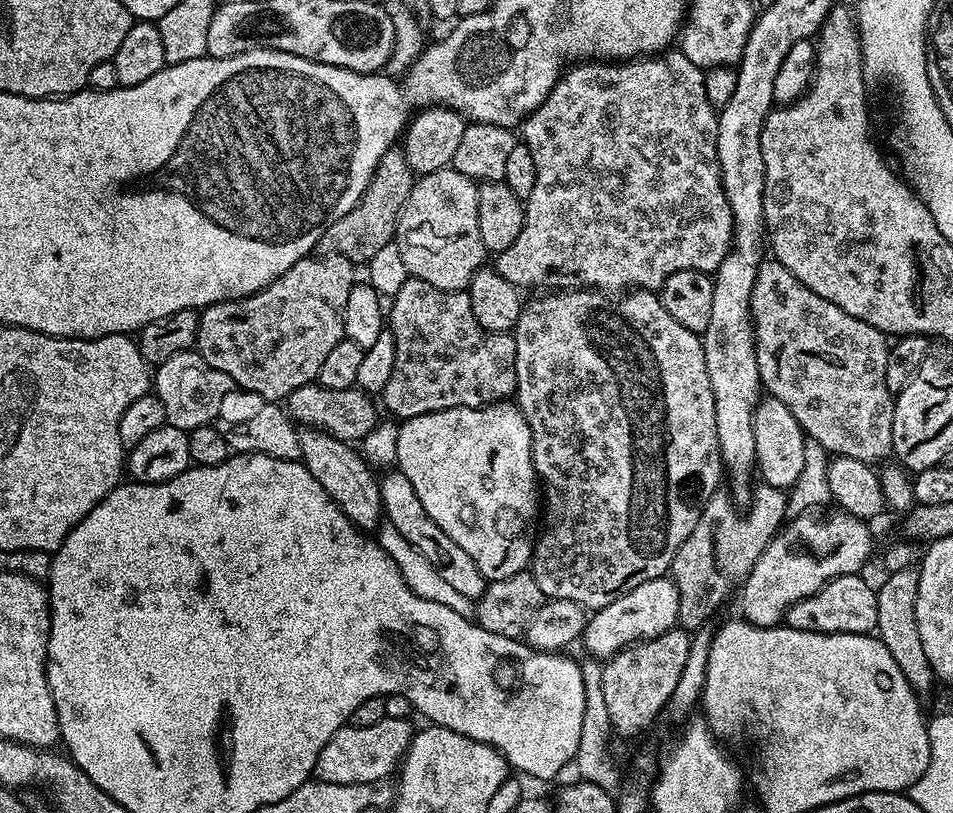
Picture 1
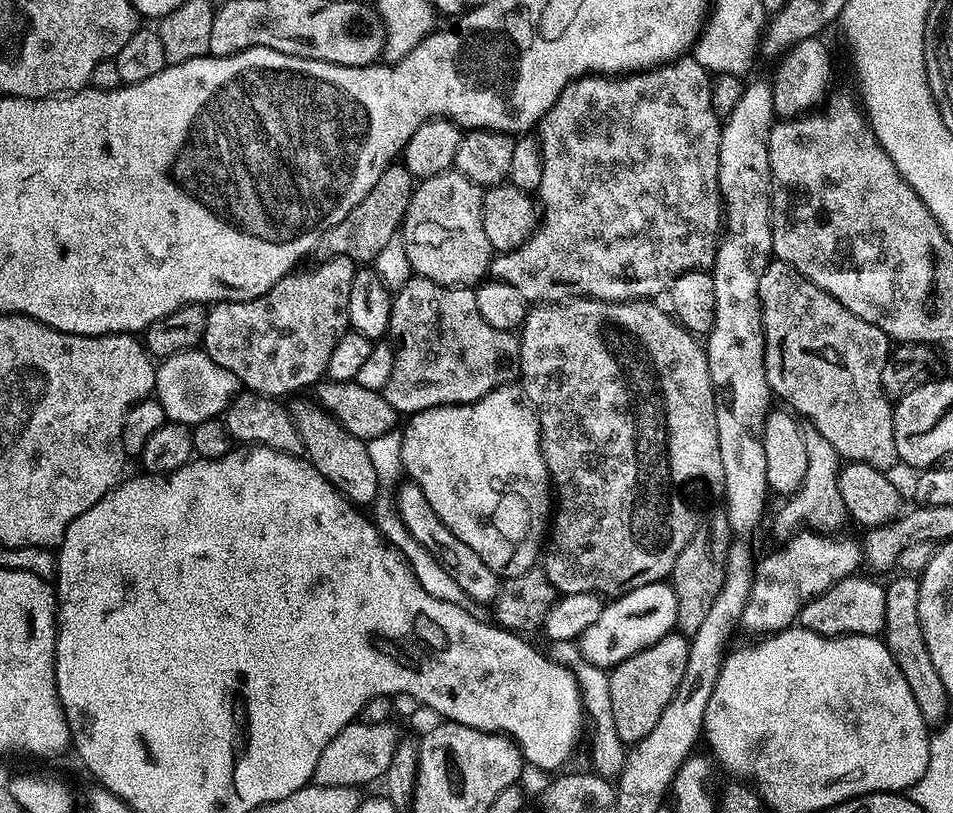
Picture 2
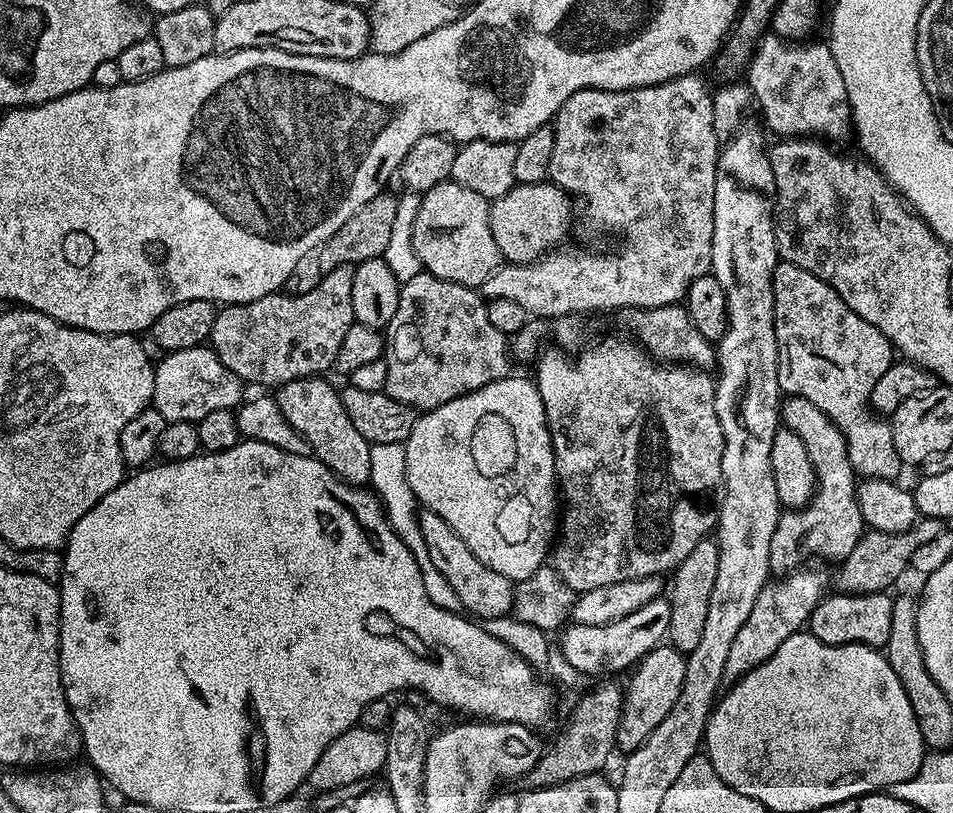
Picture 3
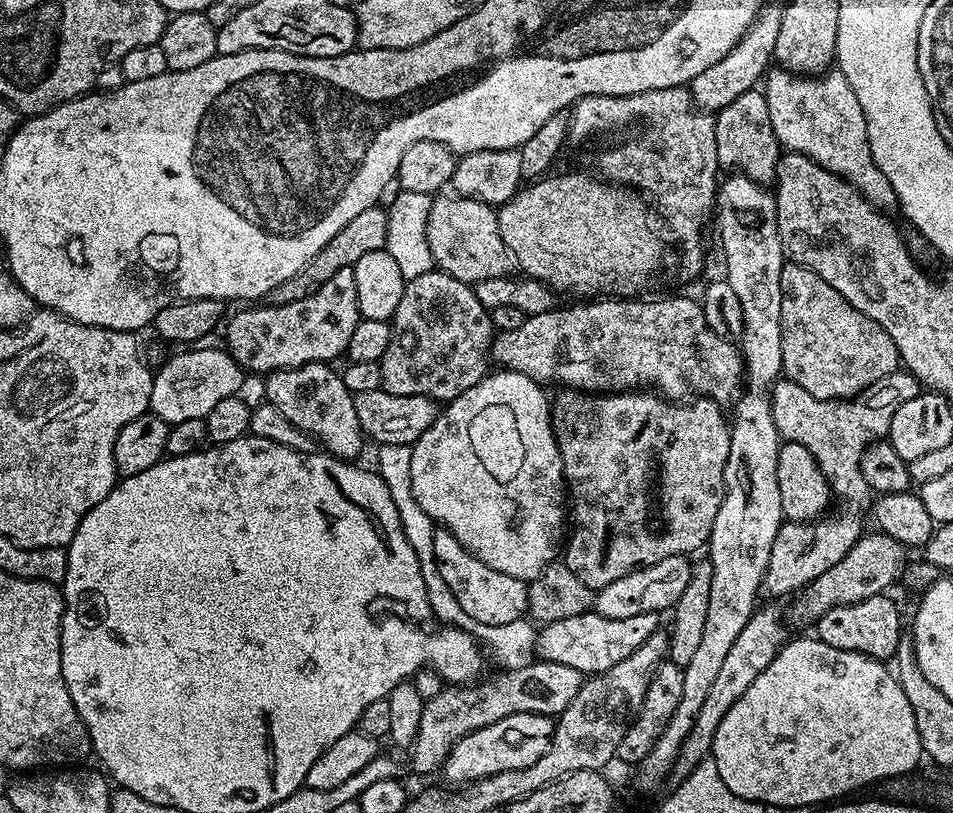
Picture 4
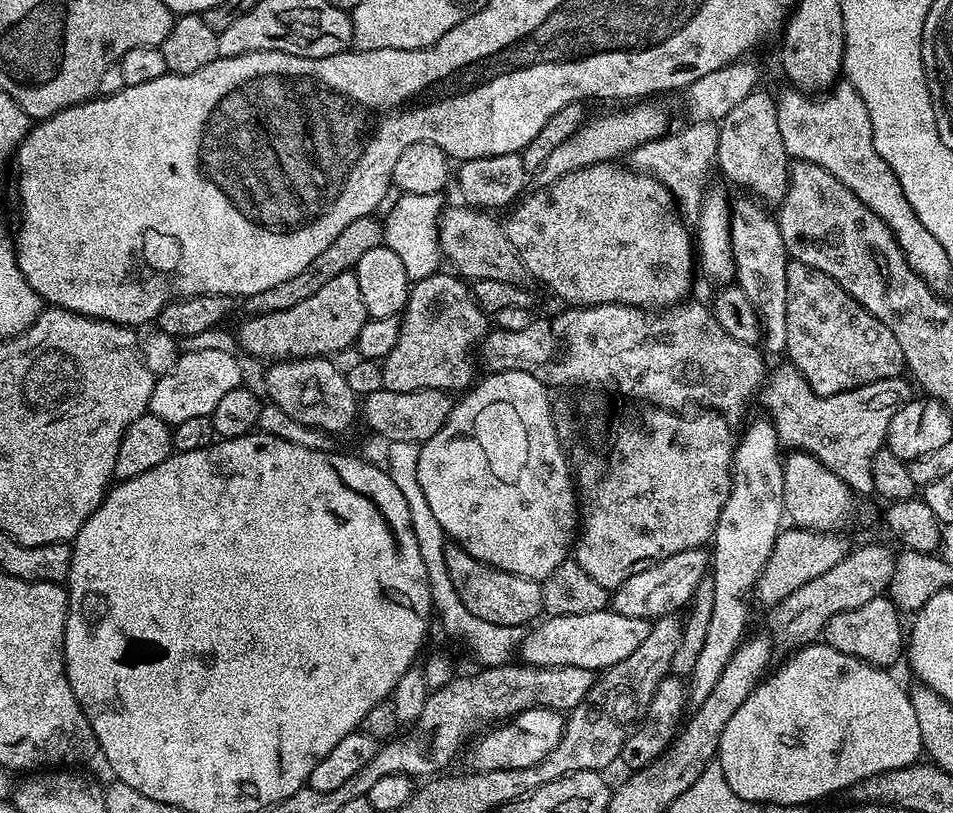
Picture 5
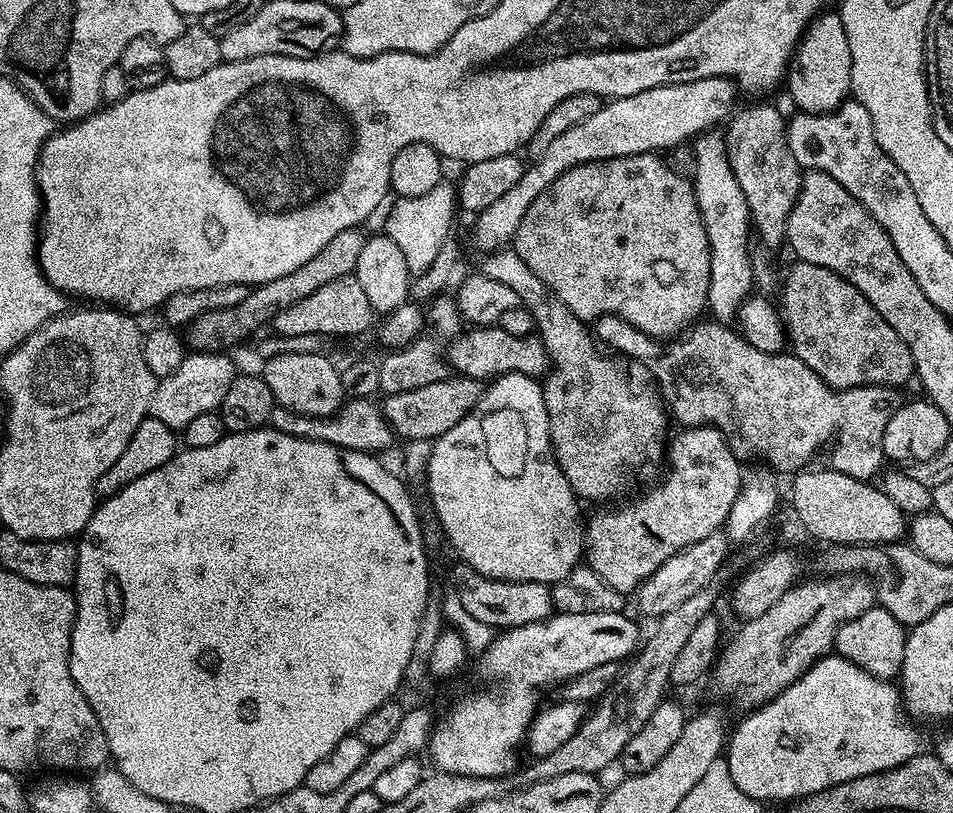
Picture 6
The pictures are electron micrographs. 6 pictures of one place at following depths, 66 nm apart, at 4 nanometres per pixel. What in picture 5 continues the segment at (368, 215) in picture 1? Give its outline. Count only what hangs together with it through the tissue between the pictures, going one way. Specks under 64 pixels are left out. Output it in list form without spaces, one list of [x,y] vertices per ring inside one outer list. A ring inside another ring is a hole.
[[[375,215],[354,218],[354,222],[350,222],[350,226],[346,226],[346,230],[342,230],[342,234],[338,234],[338,238],[330,242],[330,246],[326,246],[326,250],[322,250],[322,254],[318,254],[318,258],[314,258],[314,262],[310,262],[306,270],[302,270],[302,274],[294,274],[294,278],[286,278],[286,282],[278,282],[278,286],[270,286],[270,290],[262,290],[262,294],[247,297],[247,315],[251,317],[274,314],[274,310],[290,310],[290,306],[298,306],[298,302],[322,290],[322,286],[338,278],[338,274],[353,271],[362,254],[367,254],[369,250],[374,250],[374,246],[382,243],[384,243],[384,226]]]

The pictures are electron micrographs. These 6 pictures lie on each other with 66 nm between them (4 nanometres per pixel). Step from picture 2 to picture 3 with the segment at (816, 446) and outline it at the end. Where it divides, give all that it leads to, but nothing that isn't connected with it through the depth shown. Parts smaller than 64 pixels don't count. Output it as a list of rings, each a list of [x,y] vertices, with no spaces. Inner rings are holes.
[[[797,396],[785,399],[782,404],[782,424],[789,428],[806,446],[816,471],[816,495],[812,512],[812,528],[787,528],[781,526],[774,530],[774,538],[770,538],[770,566],[769,573],[779,578],[796,571],[811,556],[821,556],[824,560],[843,562],[858,546],[864,536],[866,525],[862,518],[862,510],[858,506],[856,489],[858,477],[856,471],[850,466],[848,450],[849,441],[844,441],[845,433],[839,424],[832,423],[832,419],[814,402]],[[844,435],[844,436],[843,436]],[[816,508],[816,509],[815,509]]]

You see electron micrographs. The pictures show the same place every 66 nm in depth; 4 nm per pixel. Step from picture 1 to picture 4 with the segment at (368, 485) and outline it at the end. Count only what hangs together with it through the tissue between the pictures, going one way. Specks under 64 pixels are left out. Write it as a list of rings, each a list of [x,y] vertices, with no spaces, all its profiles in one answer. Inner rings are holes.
[[[327,363],[303,364],[297,368],[267,373],[263,380],[263,399],[273,404],[286,418],[286,422],[298,426],[298,430],[319,442],[323,451],[339,460],[352,462],[357,459],[356,455],[366,445],[366,437],[354,410],[353,394],[346,390],[346,382],[339,371],[335,372]]]

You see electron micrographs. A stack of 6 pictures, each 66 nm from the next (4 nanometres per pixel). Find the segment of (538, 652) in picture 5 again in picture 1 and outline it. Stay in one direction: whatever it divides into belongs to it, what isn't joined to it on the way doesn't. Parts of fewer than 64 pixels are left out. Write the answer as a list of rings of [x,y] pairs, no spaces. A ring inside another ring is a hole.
[[[661,578],[642,582],[642,586],[616,597],[615,600],[608,601],[591,613],[584,628],[582,643],[584,642],[584,648],[588,651],[589,657],[607,658],[618,654],[637,640],[649,640],[677,627],[677,614],[678,590],[671,579]]]

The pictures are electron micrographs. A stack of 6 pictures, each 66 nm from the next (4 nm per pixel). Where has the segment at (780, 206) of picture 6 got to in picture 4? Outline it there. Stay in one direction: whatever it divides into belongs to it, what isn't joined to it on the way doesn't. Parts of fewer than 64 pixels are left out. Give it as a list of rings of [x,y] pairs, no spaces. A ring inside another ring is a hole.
[[[759,87],[746,90],[746,94],[734,98],[730,106],[715,113],[714,139],[718,141],[718,162],[721,169],[735,170],[741,176],[749,176],[755,184],[771,185],[776,178],[782,149],[770,126],[770,106]]]

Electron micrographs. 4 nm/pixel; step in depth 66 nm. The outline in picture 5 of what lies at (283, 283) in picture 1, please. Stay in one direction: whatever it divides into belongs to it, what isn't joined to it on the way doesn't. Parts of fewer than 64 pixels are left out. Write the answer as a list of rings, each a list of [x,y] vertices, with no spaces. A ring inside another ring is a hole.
[[[351,271],[338,274],[338,278],[326,282],[322,290],[298,302],[298,306],[290,306],[290,310],[274,310],[274,314],[245,319],[245,324],[240,328],[240,344],[250,355],[257,356],[263,362],[302,360],[306,356],[351,349],[368,319],[370,317],[366,302],[362,302],[358,278],[355,271]]]

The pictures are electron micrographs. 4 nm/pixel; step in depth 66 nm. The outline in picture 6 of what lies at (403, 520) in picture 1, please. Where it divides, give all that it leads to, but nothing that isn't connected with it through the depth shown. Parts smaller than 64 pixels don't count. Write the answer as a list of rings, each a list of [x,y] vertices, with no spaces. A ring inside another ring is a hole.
[[[457,563],[452,572],[451,587],[458,594],[458,602],[478,622],[490,626],[493,630],[507,630],[518,626],[530,626],[553,615],[552,589],[542,582],[510,582],[509,580],[491,580],[469,564]]]

